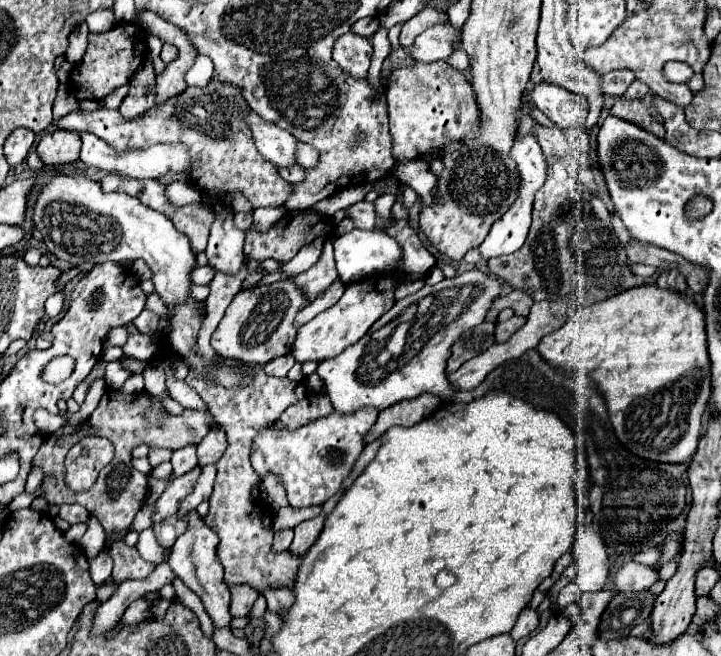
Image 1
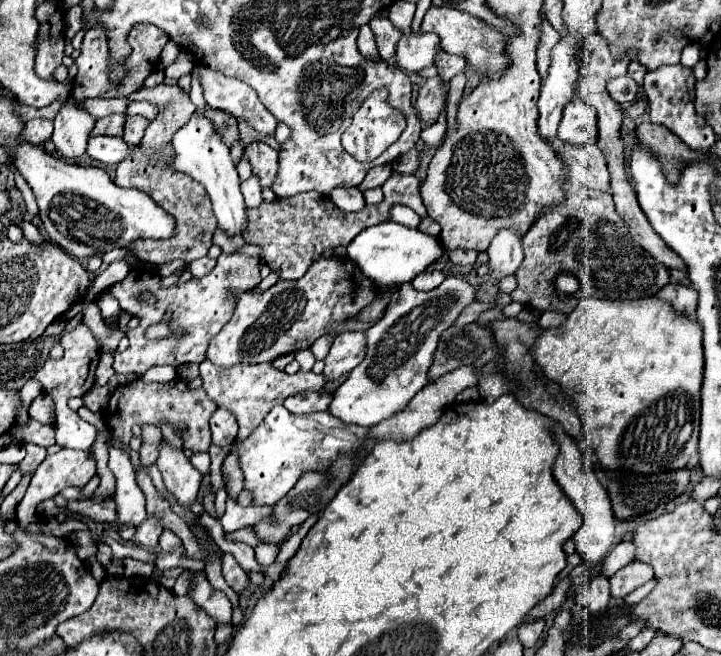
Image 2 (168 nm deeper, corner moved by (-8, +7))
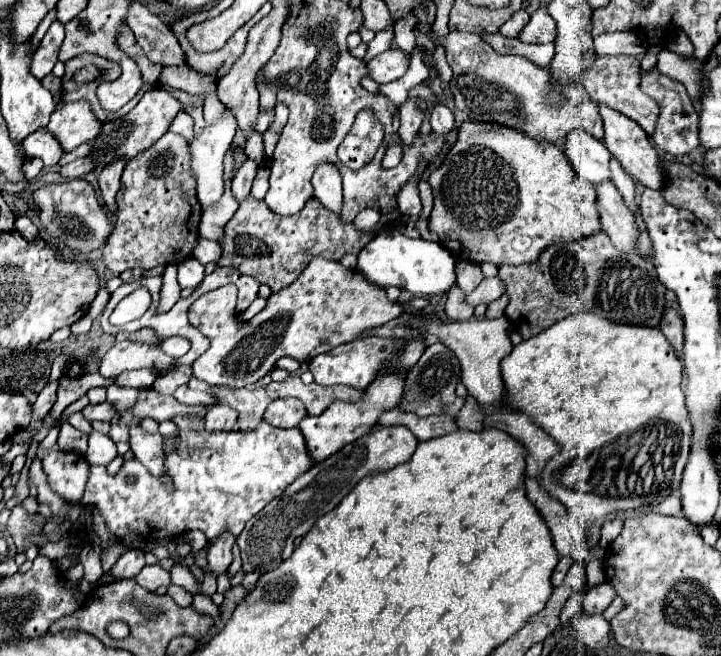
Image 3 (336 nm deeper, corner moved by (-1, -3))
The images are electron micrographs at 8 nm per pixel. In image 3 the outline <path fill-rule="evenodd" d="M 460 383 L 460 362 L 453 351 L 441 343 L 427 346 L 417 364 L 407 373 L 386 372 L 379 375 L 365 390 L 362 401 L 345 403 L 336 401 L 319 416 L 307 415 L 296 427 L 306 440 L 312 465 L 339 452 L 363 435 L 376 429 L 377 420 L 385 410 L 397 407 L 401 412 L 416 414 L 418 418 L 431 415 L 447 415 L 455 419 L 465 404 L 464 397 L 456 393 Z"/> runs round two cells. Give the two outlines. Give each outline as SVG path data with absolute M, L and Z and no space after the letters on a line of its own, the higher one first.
M441 343L427 346L417 364L403 375L404 390L396 406L401 412L416 414L418 418L447 415L455 419L455 415L463 408L465 399L456 393L460 383L460 362L449 347Z
M386 372L379 375L365 390L362 401L345 403L336 401L331 403L327 410L319 416L307 415L296 427L306 440L306 448L310 453L312 465L323 462L324 459L339 452L343 447L355 442L363 435L376 429L377 420L385 410L393 409L400 402L404 390L404 375Z

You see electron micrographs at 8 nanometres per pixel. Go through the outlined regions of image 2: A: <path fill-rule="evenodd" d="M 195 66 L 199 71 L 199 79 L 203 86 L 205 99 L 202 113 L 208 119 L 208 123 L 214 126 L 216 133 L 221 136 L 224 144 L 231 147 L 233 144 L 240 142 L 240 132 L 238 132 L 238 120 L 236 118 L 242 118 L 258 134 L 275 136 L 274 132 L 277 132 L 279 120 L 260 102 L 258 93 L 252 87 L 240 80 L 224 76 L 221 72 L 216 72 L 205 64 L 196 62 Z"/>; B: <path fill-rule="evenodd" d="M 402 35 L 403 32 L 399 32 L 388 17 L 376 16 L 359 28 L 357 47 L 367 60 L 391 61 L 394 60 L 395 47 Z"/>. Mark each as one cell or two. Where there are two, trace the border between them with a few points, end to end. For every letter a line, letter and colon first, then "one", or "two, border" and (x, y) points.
A: two, border (205, 103), (207, 102), (212, 107), (217, 107), (220, 110), (226, 110), (236, 117)
B: two, border (369, 23), (375, 41), (381, 58)

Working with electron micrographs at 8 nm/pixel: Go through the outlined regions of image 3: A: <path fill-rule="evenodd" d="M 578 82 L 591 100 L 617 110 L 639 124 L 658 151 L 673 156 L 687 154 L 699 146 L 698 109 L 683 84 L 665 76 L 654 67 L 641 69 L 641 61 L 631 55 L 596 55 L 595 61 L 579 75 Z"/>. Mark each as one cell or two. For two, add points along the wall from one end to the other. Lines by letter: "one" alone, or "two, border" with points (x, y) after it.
A: two, border (643, 70), (640, 74), (639, 88), (659, 108), (651, 137)

